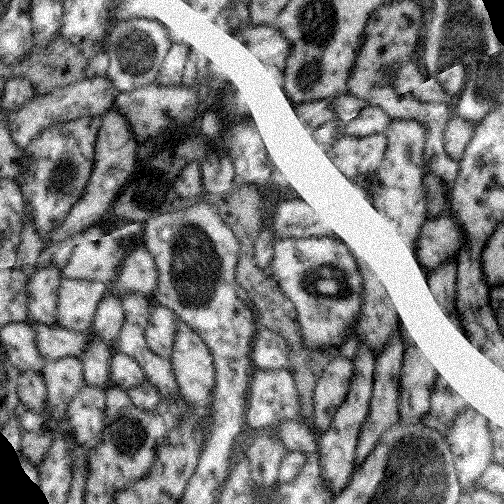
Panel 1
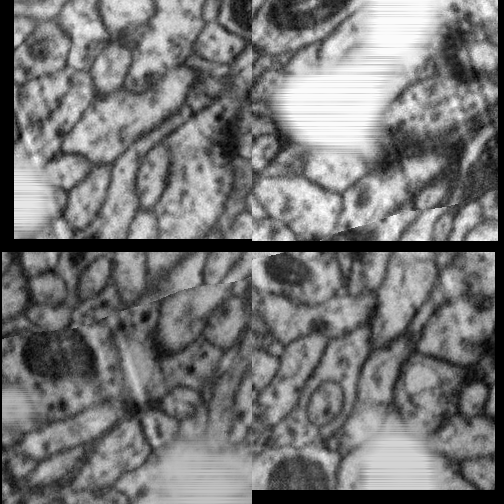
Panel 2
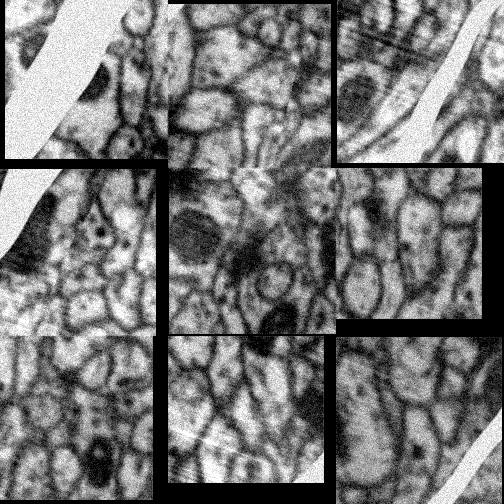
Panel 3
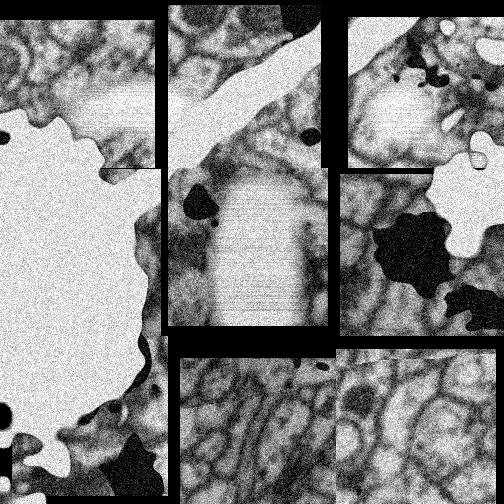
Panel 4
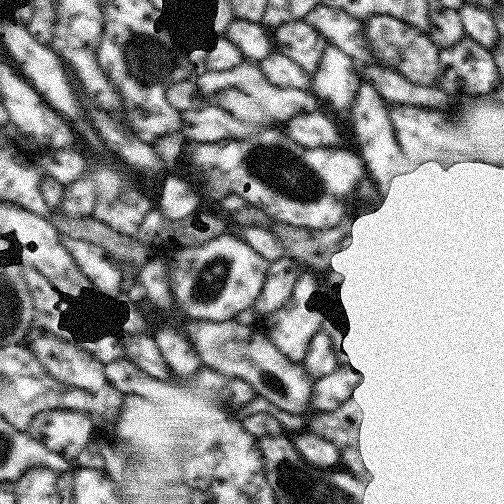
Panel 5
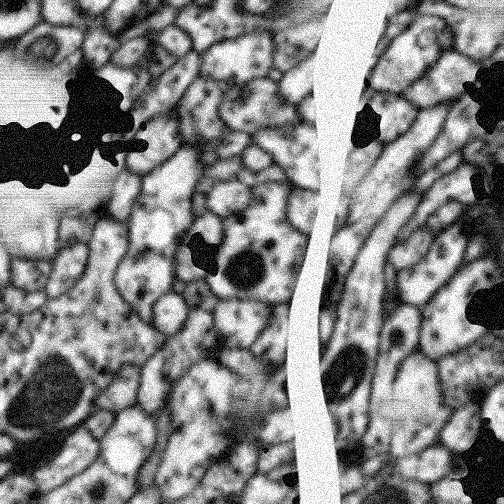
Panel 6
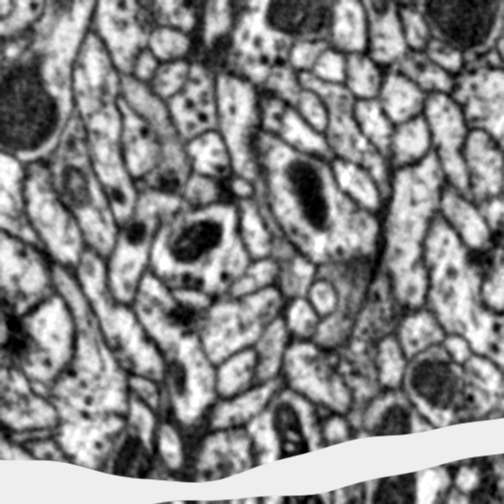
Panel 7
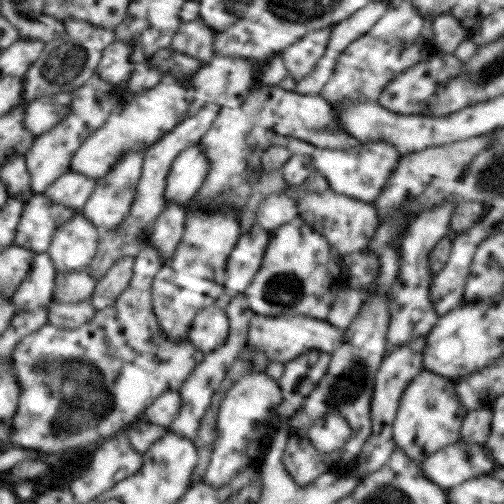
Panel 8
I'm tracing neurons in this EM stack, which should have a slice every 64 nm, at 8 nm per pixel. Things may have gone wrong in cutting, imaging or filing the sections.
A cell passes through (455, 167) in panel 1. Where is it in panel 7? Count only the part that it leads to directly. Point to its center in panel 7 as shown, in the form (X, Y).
(237, 411)

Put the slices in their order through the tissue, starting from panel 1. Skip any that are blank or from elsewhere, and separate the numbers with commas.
1, 5, 7, 2, 4, 8, 3, 6

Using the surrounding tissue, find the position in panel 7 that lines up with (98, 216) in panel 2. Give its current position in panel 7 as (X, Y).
(360, 129)

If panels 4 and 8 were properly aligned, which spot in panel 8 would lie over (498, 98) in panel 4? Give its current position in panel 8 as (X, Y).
(473, 54)

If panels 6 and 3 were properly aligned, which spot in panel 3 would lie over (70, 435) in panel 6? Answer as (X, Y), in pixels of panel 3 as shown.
(475, 359)

